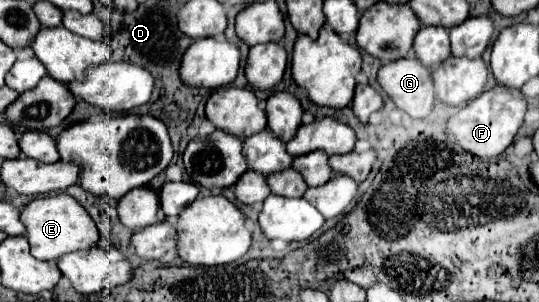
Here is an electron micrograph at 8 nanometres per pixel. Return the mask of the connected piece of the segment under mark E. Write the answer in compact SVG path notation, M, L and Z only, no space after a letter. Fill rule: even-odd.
M56 194L46 198L32 200L20 214L26 226L26 238L30 242L30 254L44 262L56 262L62 254L86 250L96 246L98 242L98 228L88 212L68 194Z

